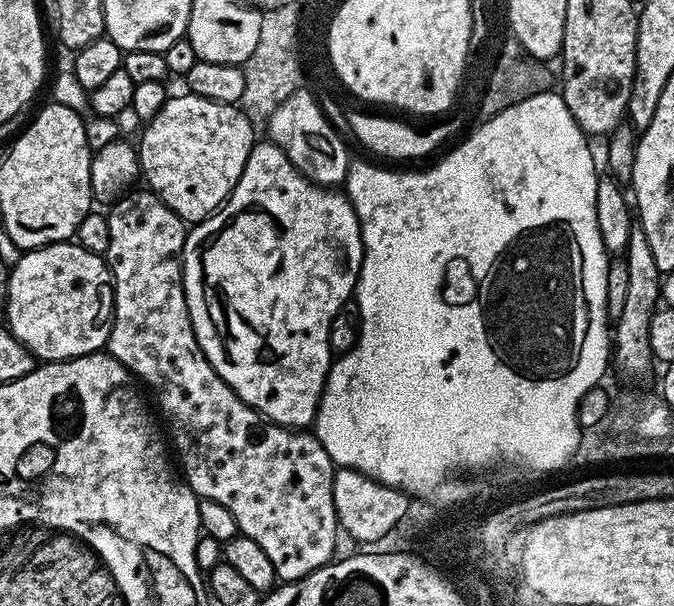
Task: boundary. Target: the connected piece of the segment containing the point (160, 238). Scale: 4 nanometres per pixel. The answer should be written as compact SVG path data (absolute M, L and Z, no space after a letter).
M132 190L123 195L106 212L110 222L110 246L106 253L106 259L108 267L112 270L112 288L116 291L116 306L112 310L112 329L108 335L106 350L114 359L122 362L122 366L126 366L137 381L144 383L145 380L156 391L156 400L160 403L165 418L168 419L169 429L167 428L167 431L170 433L171 447L175 451L176 448L180 451L180 464L184 467L182 476L188 487L196 493L200 500L219 502L221 506L226 506L226 510L230 510L230 514L234 514L234 522L239 535L254 538L254 542L258 542L258 546L262 546L266 558L270 558L270 562L274 562L277 581L303 580L314 570L324 567L325 564L333 563L334 557L337 555L335 552L338 525L336 511L334 510L334 486L332 485L334 465L330 454L326 454L326 450L311 431L284 428L280 424L274 424L272 421L264 419L256 409L251 408L246 402L242 402L242 398L238 398L236 391L214 370L214 366L210 366L206 354L198 346L198 338L192 329L190 314L184 297L182 257L186 235L185 221L181 220L178 214L174 214L174 210L170 210L166 206L166 202L162 202L162 198L155 196L151 190L136 191Z

